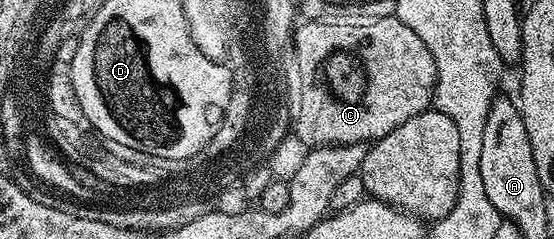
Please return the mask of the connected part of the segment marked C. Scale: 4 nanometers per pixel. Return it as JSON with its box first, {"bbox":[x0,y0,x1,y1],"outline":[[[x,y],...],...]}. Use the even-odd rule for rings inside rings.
{"bbox":[284,16,437,148],"outline":[[[387,16],[349,24],[305,21],[293,32],[292,53],[284,64],[286,101],[292,134],[297,134],[306,148],[328,147],[335,143],[368,144],[387,137],[387,133],[399,129],[403,121],[411,121],[411,117],[430,110],[437,84],[431,49],[427,49],[399,18]]]}

